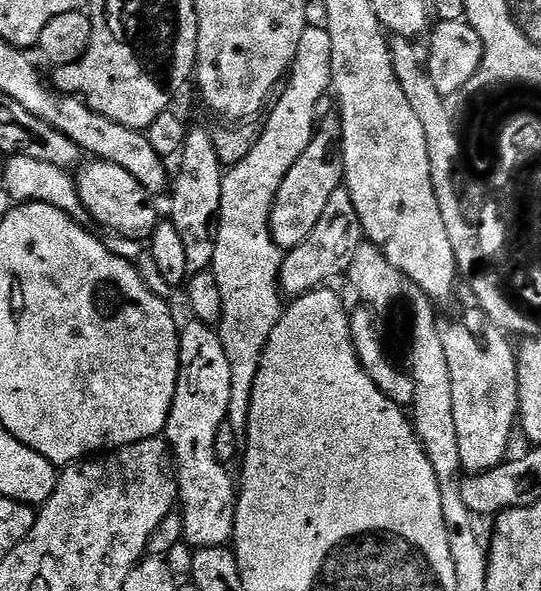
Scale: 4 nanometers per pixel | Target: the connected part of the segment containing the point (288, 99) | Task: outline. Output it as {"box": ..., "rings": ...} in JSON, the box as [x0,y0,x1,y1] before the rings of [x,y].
{"box":[225,27,331,192],"rings":[[[311,27],[303,29],[295,62],[286,77],[285,87],[278,93],[279,101],[277,96],[270,105],[271,113],[269,108],[266,113],[267,121],[262,121],[253,150],[249,150],[249,154],[245,154],[241,162],[226,169],[225,182],[239,192],[248,189],[252,192],[265,192],[279,188],[285,174],[289,174],[289,170],[298,164],[301,154],[305,154],[307,147],[313,143],[311,131],[315,128],[315,107],[323,95],[328,95],[331,82],[331,40],[327,36],[326,27]]]}

